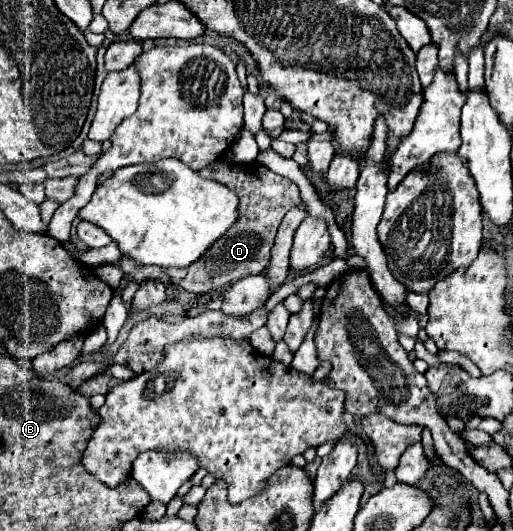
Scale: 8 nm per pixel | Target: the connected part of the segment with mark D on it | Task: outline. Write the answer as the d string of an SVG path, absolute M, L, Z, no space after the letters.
M218 160L216 164L210 164L208 168L202 168L198 172L204 178L212 178L220 184L226 184L240 200L238 206L238 220L228 228L228 232L216 240L206 254L190 264L188 268L162 268L170 280L178 286L182 286L186 292L194 294L208 294L208 292L222 292L230 284L260 274L270 260L270 250L274 246L276 230L286 216L288 210L300 206L302 198L298 192L298 186L274 172L270 172L266 166L252 162L252 164L230 164L224 160Z

